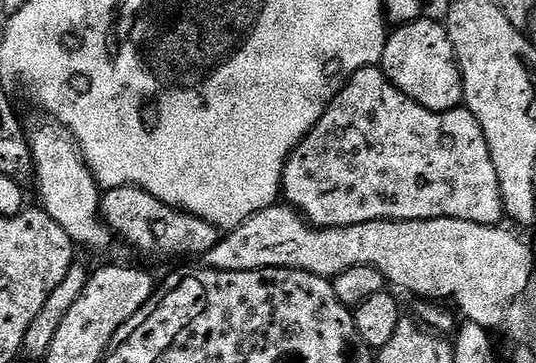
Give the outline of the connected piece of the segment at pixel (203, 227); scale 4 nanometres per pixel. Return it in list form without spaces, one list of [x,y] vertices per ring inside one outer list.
[[[134,185],[104,190],[101,195],[101,215],[105,224],[120,240],[122,237],[131,248],[138,249],[149,257],[201,259],[219,240],[219,231],[211,223],[186,213],[183,209],[176,209],[174,205],[163,203],[155,199],[155,195]]]

